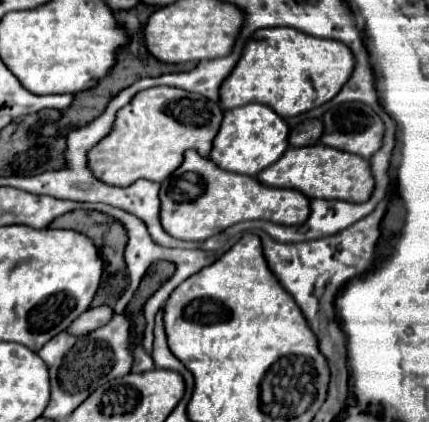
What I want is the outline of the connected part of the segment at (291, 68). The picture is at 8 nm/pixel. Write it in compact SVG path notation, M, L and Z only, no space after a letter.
M286 26L270 28L266 32L272 32L274 36L248 40L240 62L222 84L220 104L224 110L244 106L248 102L260 102L270 106L282 118L290 118L332 100L340 92L342 84L352 76L354 54L346 44L316 38Z

